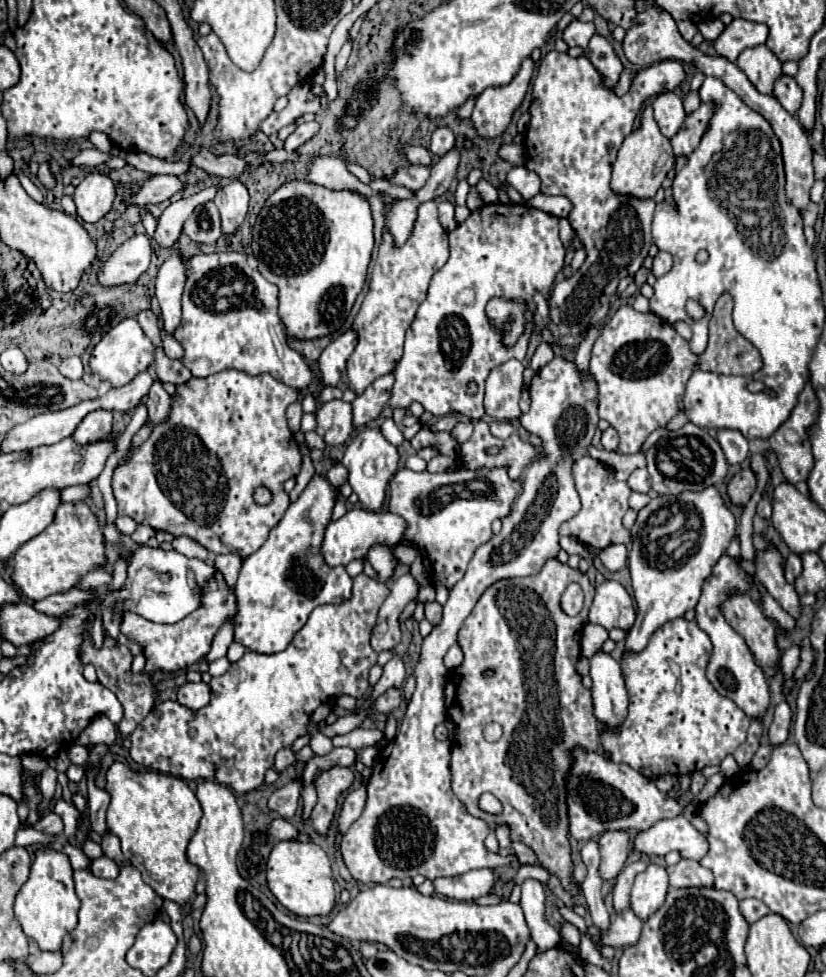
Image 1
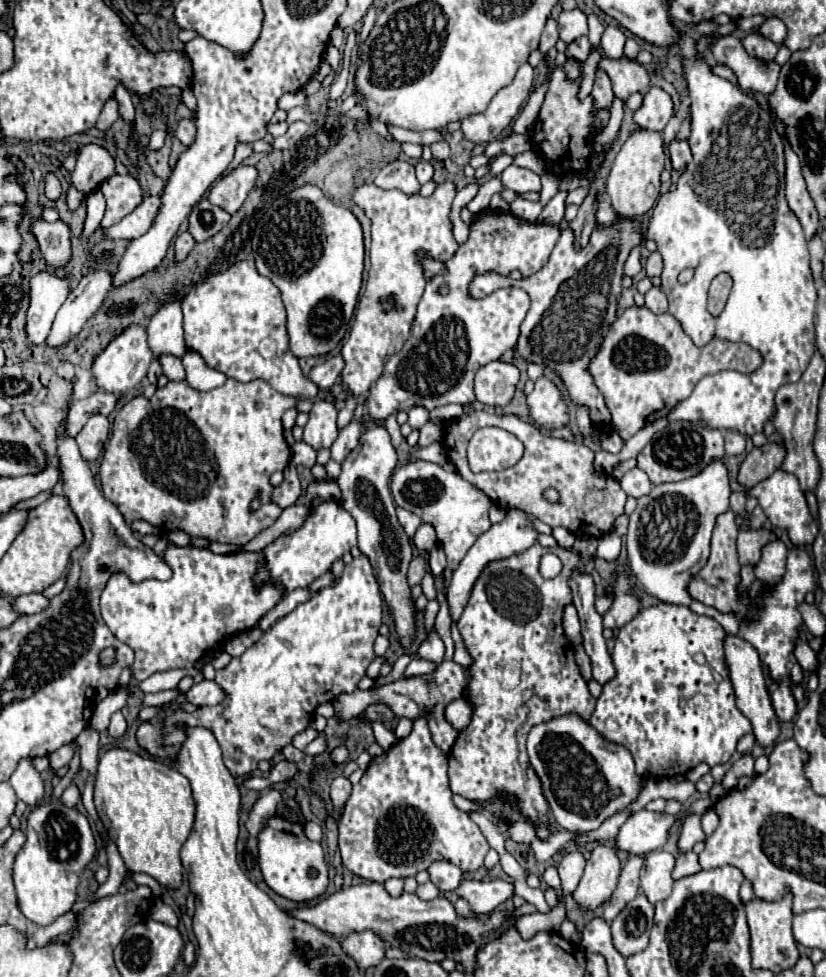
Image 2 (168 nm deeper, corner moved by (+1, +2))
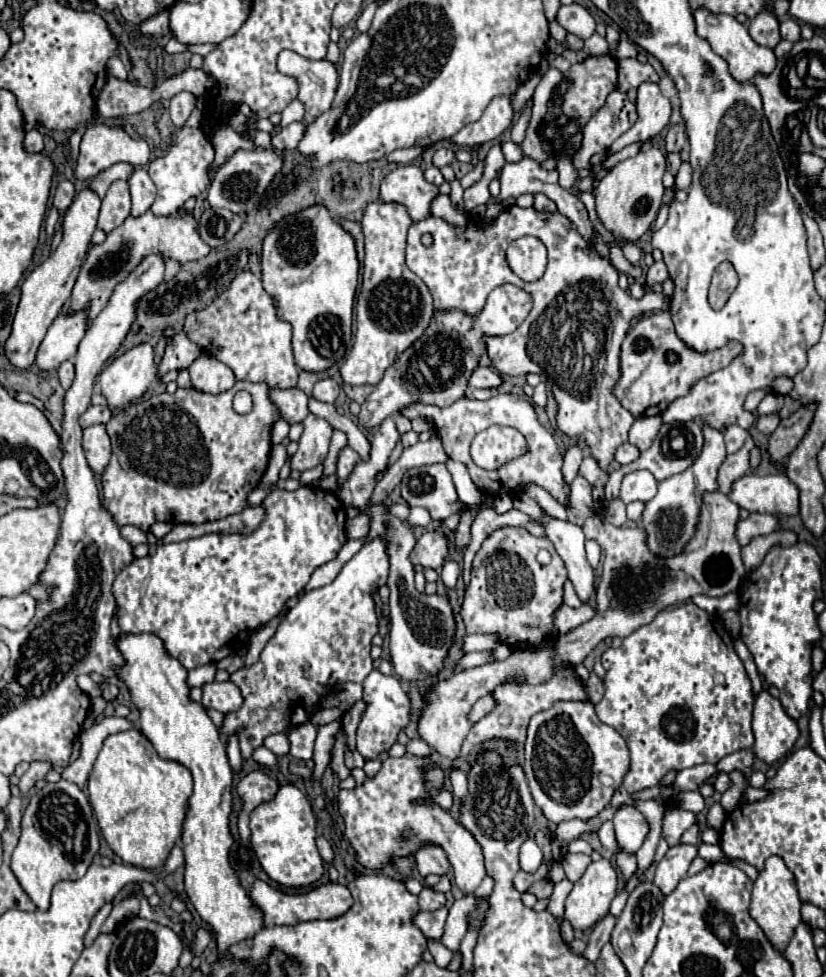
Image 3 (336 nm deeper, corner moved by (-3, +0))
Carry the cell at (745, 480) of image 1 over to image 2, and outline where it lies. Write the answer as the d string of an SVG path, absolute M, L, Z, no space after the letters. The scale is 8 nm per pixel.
M766 443L760 449L752 449L738 471L738 483L750 491L760 481L768 479L776 469L780 469L786 451L782 445Z

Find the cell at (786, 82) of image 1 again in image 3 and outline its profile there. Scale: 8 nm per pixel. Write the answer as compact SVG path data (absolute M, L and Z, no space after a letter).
M698 7L694 11L694 19L696 19L696 33L700 37L704 37L724 61L730 61L730 73L738 81L752 81L756 73L772 73L772 69L776 67L774 51L770 47L756 45L752 41L752 37L748 35L746 25L738 23L736 17L732 17L732 15L716 15L716 13L708 11L706 7Z

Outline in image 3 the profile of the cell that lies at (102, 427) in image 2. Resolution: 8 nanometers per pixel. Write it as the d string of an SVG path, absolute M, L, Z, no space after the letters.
M92 425L84 429L84 451L90 469L102 475L110 461L110 439L106 435L104 425Z

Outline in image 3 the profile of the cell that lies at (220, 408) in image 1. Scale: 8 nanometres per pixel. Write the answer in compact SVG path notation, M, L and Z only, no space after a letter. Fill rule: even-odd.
M236 381L236 385L230 391L224 391L224 393L218 393L218 395L202 393L202 391L196 391L196 389L178 389L174 395L162 393L162 395L154 395L154 397L148 397L148 399L142 399L142 401L136 401L136 403L128 405L120 413L112 415L112 419L106 423L106 433L112 441L112 459L108 463L108 469L102 475L102 507L114 517L114 521L118 525L134 525L142 531L148 531L150 525L156 523L156 521L166 521L166 523L172 523L172 525L178 525L178 523L206 523L206 521L222 519L226 515L240 513L246 507L248 493L260 483L260 479L266 471L270 449L272 449L270 429L272 429L276 419L278 419L276 409L272 409L272 401L268 401L268 385L248 383L248 381ZM242 389L248 391L252 395L252 401L254 401L254 407L248 415L238 415L232 409L232 399L234 399L236 391L242 391Z

